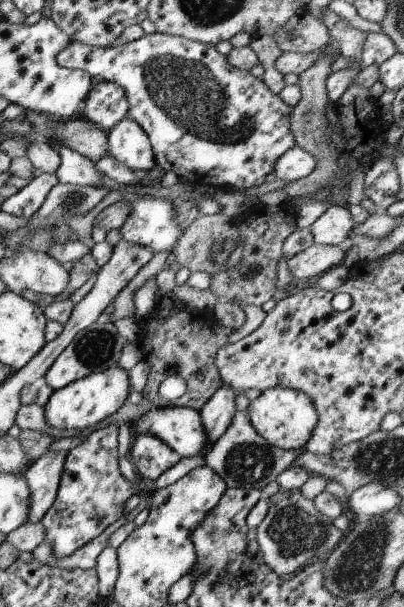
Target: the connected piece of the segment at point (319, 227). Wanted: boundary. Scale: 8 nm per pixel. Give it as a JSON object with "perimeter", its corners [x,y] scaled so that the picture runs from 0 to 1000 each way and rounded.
{"perimeter":[[[817,338],[767,369],[772,399],[795,404],[834,404],[864,390],[879,372],[869,353],[847,338]]]}

